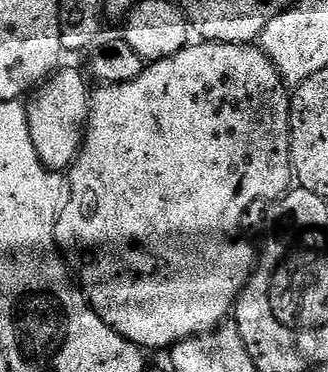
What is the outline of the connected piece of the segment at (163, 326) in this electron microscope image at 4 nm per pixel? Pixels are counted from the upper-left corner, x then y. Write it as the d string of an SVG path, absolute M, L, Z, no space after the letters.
M193 43L167 59L146 64L143 75L139 75L139 79L135 79L131 83L123 83L122 85L101 85L100 87L94 88L91 94L92 105L90 107L85 141L82 143L82 149L79 151L78 157L74 160L72 168L69 169L67 173L67 200L62 204L61 216L58 217L57 226L55 227L57 247L66 258L72 259L72 257L74 257L74 261L71 261L71 265L79 274L80 288L89 301L90 307L99 315L99 319L103 323L107 323L107 327L111 327L119 335L123 335L123 339L127 339L133 345L138 345L142 351L150 351L149 349L168 351L181 341L187 341L192 337L202 337L205 333L212 333L218 325L222 324L222 322L228 318L225 317L228 313L230 316L230 314L234 312L237 298L240 297L241 292L245 289L245 284L249 282L249 278L253 276L255 268L255 249L253 253L252 247L249 246L243 238L237 236L241 233L241 220L244 219L245 212L247 212L256 201L261 201L264 197L269 197L268 199L280 199L289 192L291 186L294 184L293 164L291 163L291 151L289 150L289 102L291 100L291 93L285 81L279 75L275 63L271 63L271 59L256 44L218 45L216 43Z

